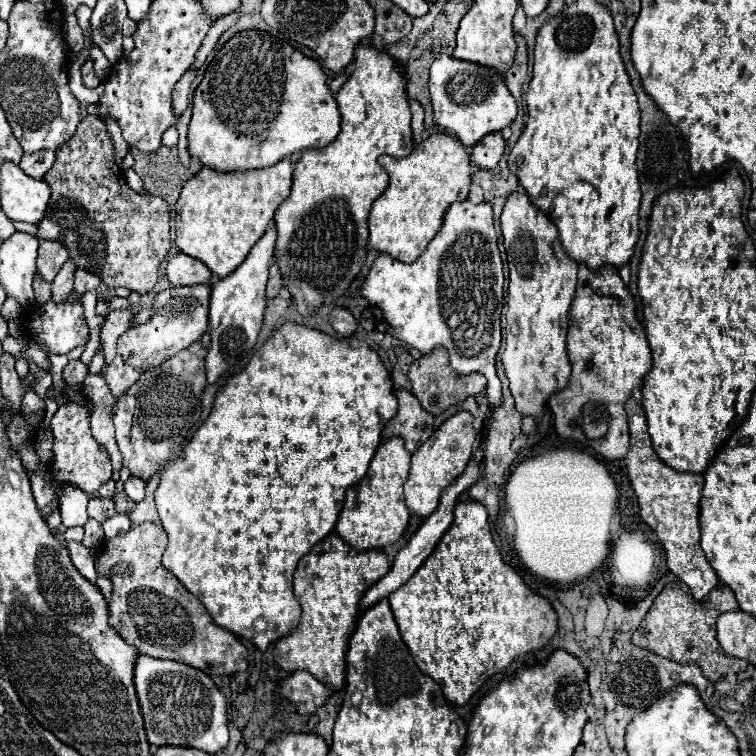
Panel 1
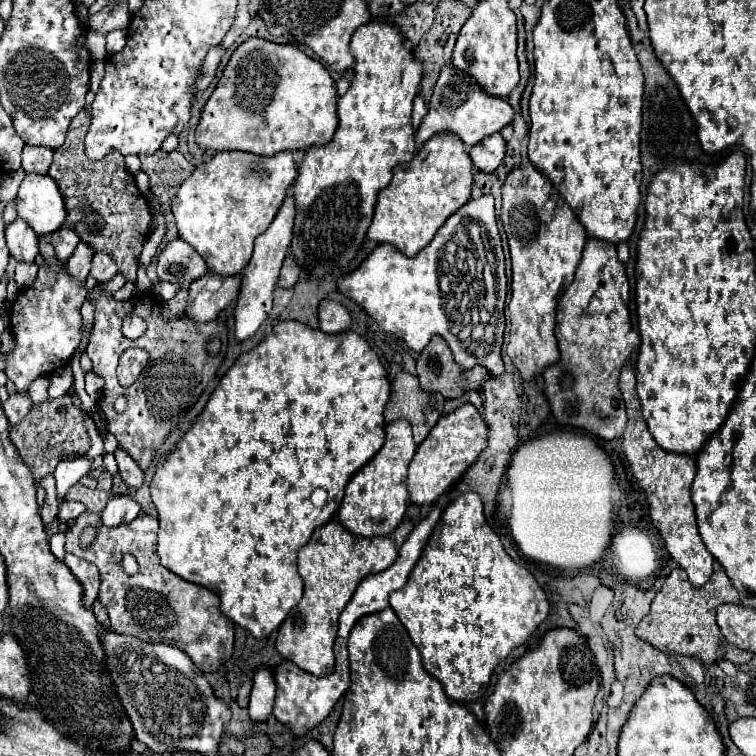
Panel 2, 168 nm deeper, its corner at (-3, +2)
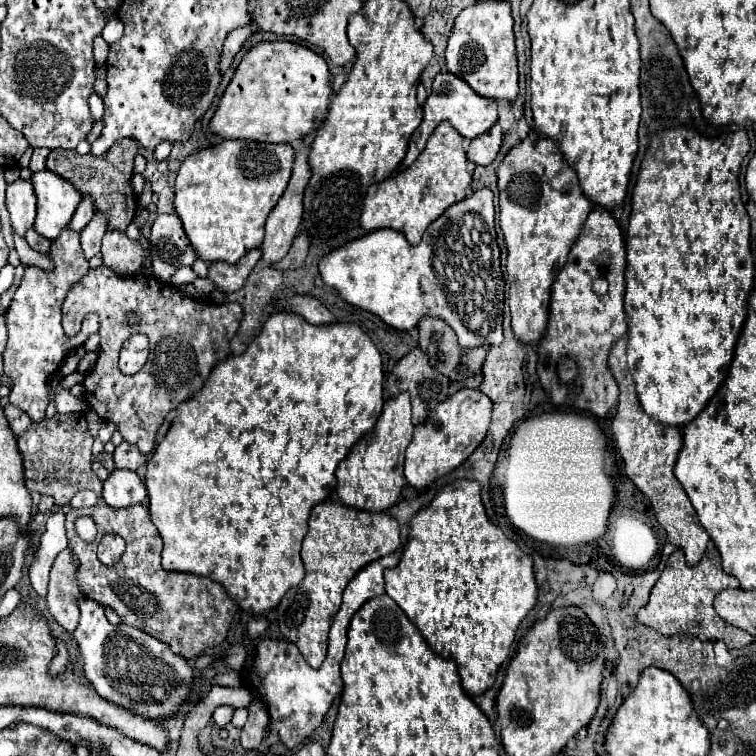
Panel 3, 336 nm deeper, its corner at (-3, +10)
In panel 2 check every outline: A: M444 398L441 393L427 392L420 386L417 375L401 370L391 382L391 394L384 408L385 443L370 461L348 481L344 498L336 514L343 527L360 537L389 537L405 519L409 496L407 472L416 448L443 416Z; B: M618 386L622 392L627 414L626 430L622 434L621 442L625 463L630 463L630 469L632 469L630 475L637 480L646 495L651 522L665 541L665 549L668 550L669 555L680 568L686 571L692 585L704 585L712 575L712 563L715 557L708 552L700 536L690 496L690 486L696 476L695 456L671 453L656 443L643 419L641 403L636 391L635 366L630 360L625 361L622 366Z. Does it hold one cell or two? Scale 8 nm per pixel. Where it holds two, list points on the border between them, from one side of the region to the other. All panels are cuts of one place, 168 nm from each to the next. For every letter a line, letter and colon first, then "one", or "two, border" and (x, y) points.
A: two, border (385, 424), (398, 418), (404, 418), (410, 424), (412, 440), (417, 445)
B: one

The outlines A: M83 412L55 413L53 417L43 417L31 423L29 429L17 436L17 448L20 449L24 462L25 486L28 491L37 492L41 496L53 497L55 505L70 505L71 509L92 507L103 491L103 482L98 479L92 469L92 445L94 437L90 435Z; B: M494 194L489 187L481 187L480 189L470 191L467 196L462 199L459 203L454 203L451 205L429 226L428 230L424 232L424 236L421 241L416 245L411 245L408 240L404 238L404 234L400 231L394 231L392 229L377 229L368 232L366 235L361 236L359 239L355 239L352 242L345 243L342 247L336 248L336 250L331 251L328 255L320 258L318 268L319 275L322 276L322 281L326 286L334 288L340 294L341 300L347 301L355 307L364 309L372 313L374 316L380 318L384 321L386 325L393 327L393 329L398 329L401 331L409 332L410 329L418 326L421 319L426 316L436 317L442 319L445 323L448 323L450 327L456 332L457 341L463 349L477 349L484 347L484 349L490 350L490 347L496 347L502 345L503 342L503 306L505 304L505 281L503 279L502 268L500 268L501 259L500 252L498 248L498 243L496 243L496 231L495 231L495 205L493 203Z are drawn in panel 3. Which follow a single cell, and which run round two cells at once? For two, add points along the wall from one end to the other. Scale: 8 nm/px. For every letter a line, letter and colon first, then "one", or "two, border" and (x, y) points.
A: two, border (97, 497), (91, 490), (82, 489), (70, 499), (69, 503)
B: one

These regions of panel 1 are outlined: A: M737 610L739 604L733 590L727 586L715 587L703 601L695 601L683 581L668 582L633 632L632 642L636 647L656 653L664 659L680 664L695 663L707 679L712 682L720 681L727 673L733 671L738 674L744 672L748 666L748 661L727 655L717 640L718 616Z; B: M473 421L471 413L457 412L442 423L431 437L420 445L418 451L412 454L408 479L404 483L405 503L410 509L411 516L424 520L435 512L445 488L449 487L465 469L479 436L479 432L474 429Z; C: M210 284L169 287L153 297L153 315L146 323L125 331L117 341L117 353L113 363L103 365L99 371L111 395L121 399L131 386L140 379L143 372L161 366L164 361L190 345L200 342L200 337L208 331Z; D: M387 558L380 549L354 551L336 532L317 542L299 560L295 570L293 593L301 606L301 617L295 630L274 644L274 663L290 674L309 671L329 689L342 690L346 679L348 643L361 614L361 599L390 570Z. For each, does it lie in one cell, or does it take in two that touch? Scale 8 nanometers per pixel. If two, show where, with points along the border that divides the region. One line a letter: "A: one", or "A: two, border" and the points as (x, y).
A: one
B: one
C: one
D: one

